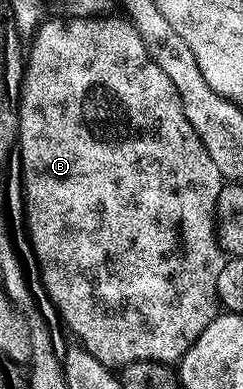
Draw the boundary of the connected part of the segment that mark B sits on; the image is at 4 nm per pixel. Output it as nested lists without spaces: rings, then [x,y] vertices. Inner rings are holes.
[[[52,18],[47,23],[46,20],[39,22],[33,32],[34,40],[24,59],[18,100],[18,151],[20,159],[22,155],[20,170],[24,192],[24,227],[30,230],[30,243],[34,246],[34,255],[42,270],[42,287],[54,302],[55,309],[62,314],[67,329],[78,338],[75,340],[104,366],[121,369],[138,359],[177,364],[182,354],[198,340],[200,333],[204,333],[204,329],[208,329],[208,325],[220,314],[216,281],[220,278],[220,269],[224,269],[227,256],[218,248],[214,210],[218,207],[218,198],[224,195],[222,174],[220,169],[216,169],[212,157],[208,157],[204,141],[200,141],[192,125],[188,125],[176,85],[172,85],[160,65],[148,57],[144,41],[140,41],[140,33],[136,33],[129,19]]]

